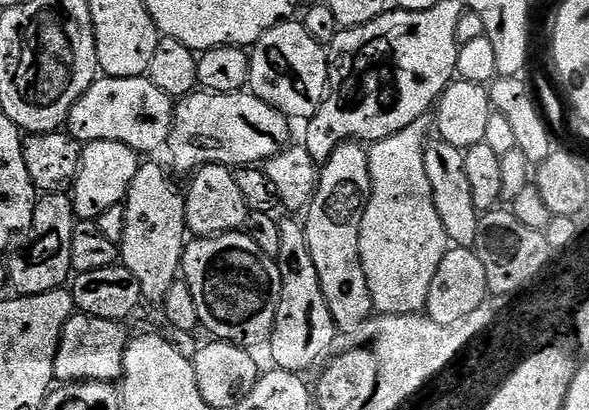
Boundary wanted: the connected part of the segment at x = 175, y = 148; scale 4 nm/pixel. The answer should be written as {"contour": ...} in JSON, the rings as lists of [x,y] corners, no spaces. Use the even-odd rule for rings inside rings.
{"contour":[[[198,89],[193,95],[177,100],[168,151],[174,154],[175,161],[187,173],[210,163],[245,169],[251,165],[265,164],[283,147],[291,146],[290,126],[291,120],[284,112],[268,105],[268,101],[256,97],[249,90],[220,93]]]}

